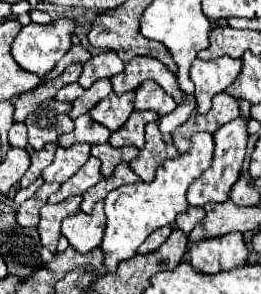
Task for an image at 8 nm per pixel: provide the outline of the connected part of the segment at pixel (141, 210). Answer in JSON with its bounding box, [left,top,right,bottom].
[102,132,212,272]

